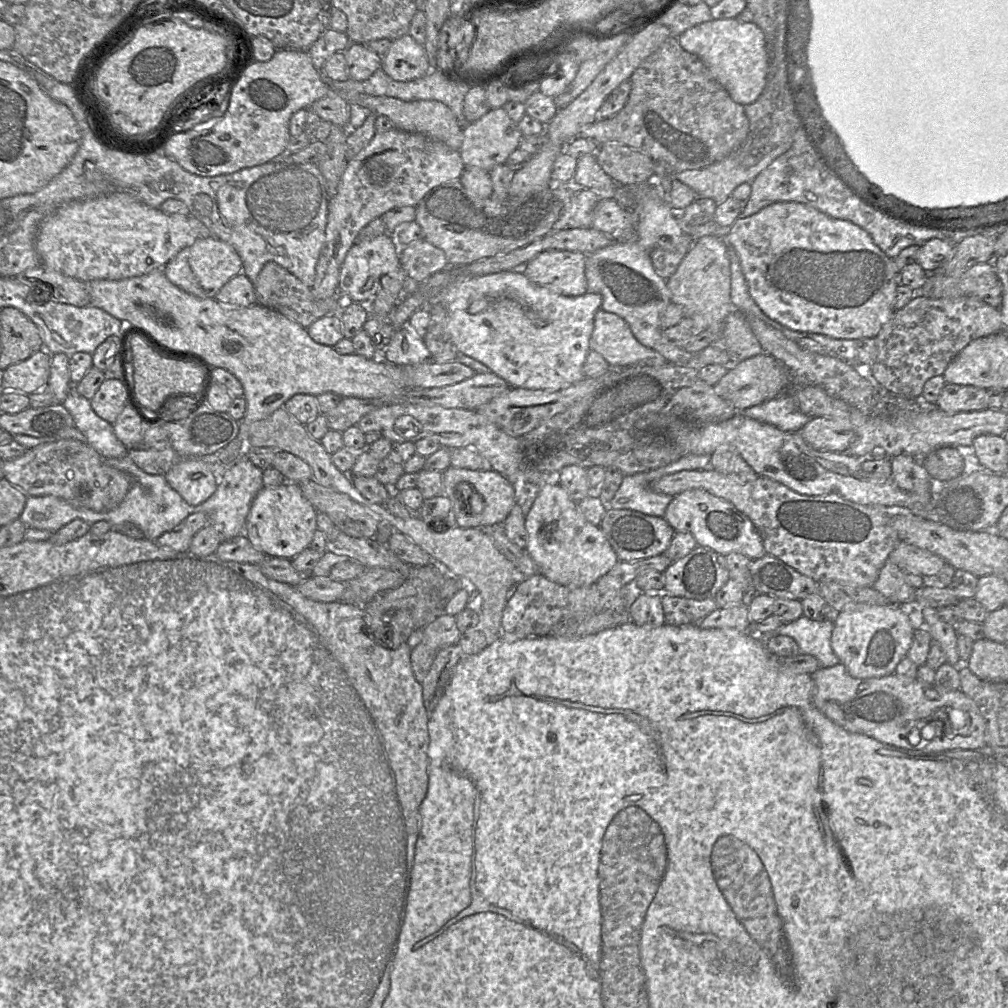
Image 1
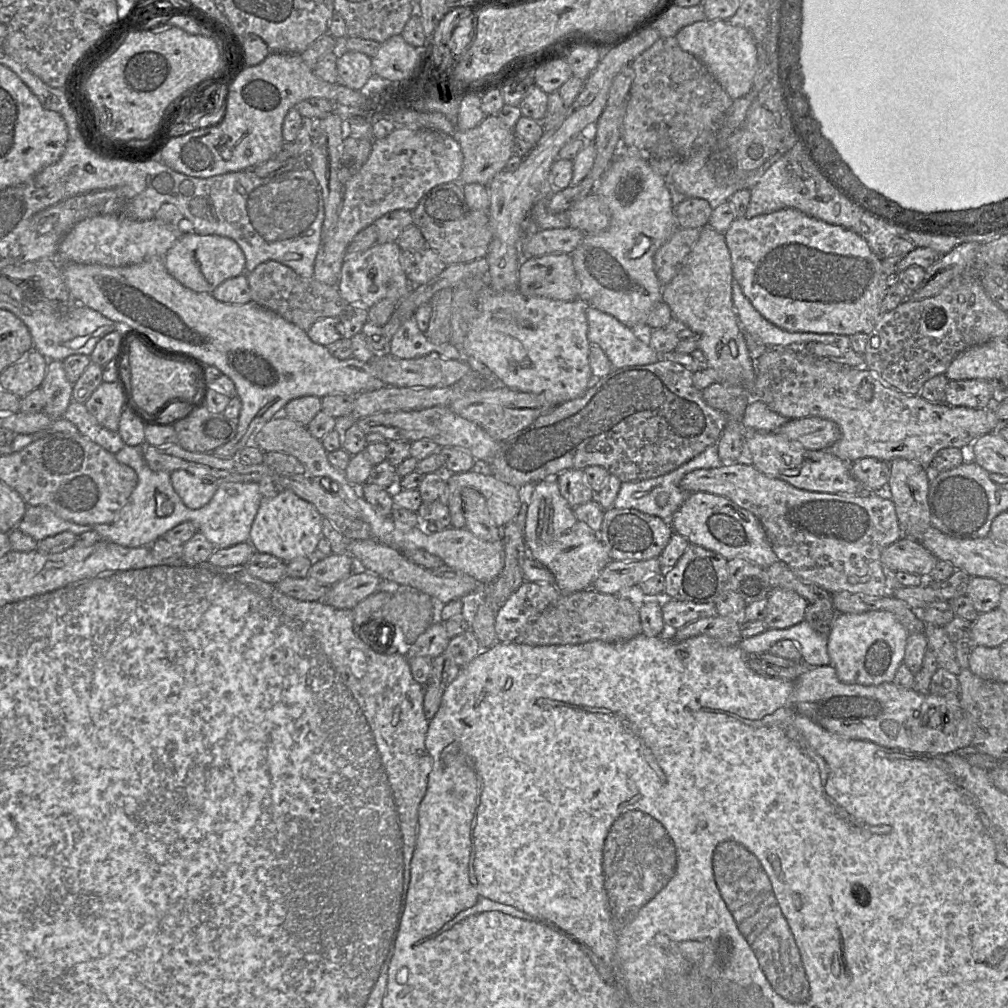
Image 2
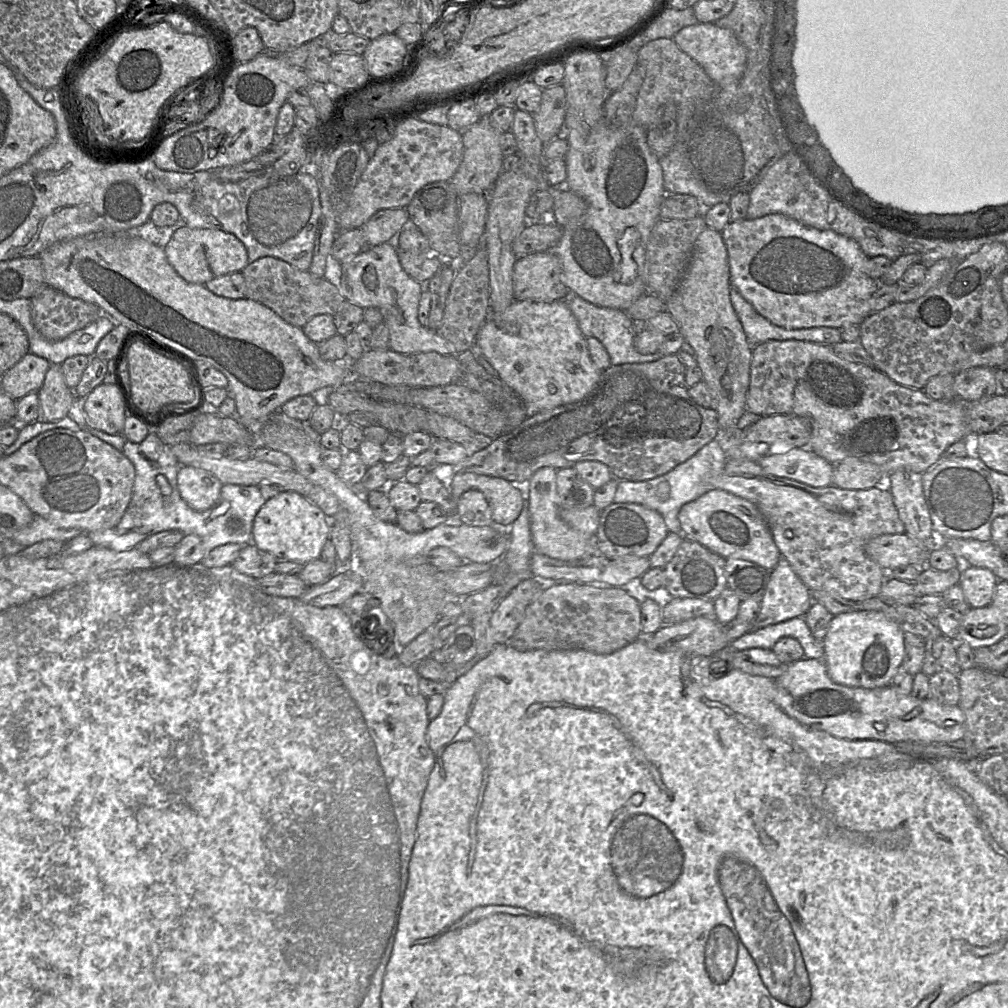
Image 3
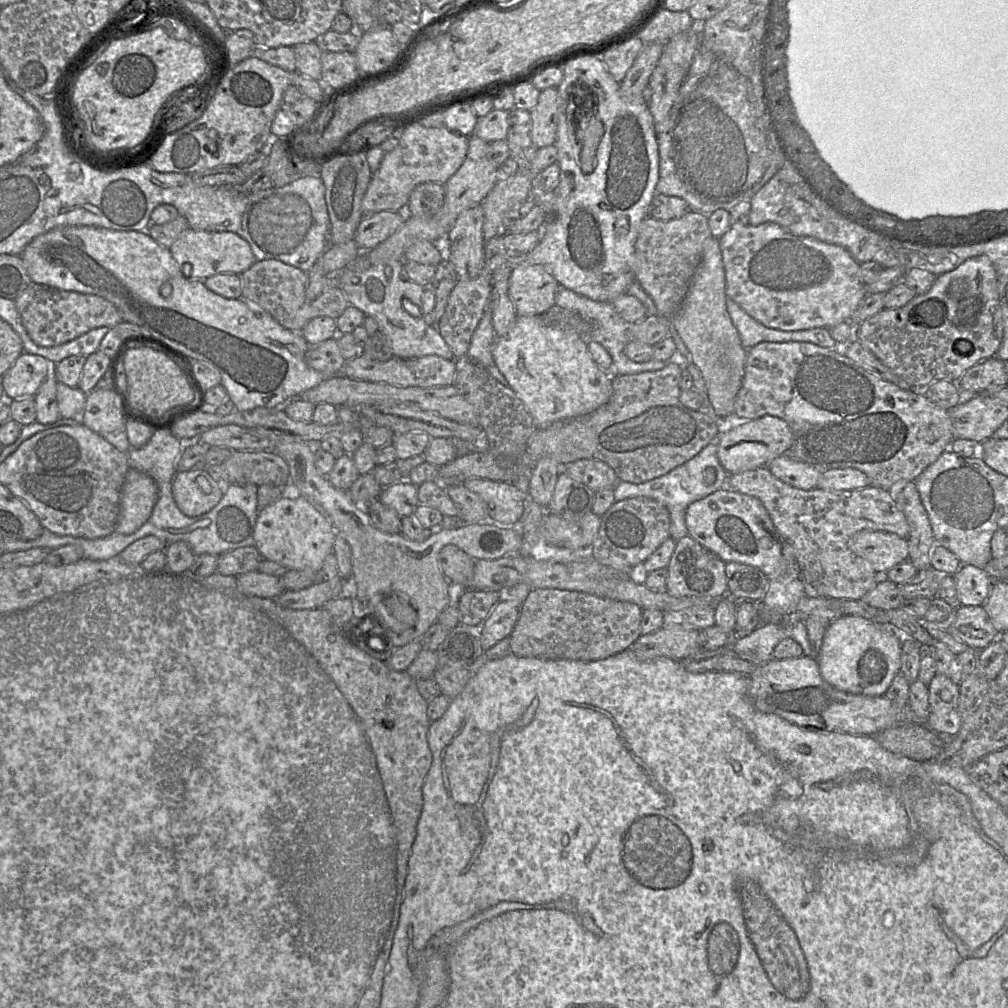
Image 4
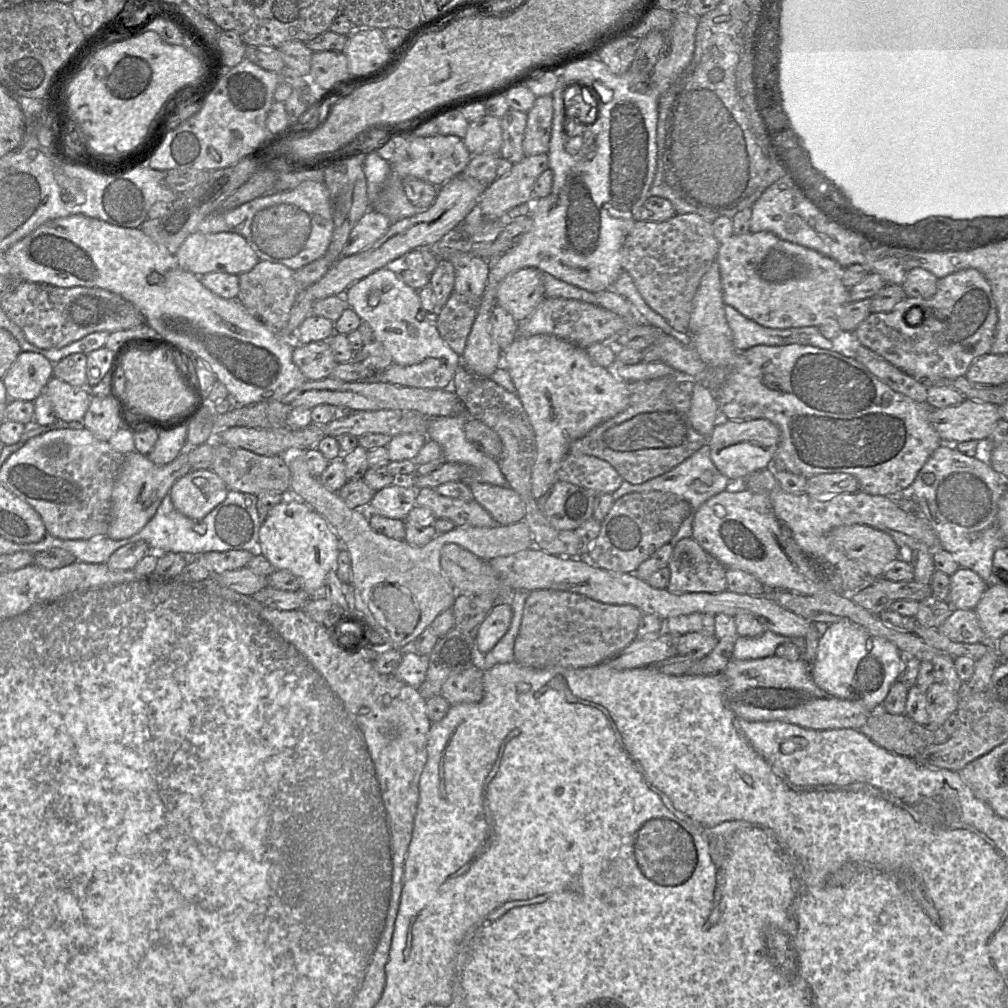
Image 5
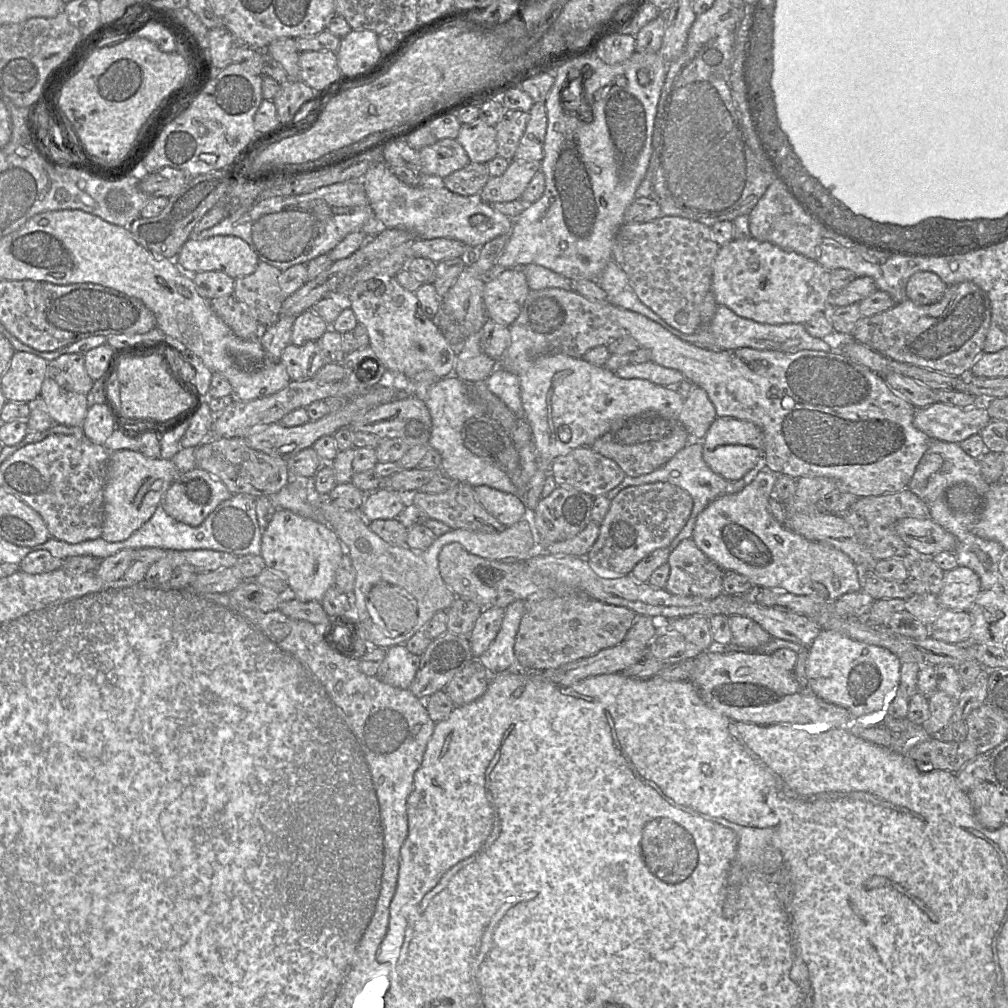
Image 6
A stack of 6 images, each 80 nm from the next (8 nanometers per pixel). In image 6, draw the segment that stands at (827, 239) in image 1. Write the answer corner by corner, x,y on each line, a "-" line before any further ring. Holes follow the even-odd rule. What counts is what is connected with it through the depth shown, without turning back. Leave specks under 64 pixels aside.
754,238
732,239
721,246
713,262
711,291
716,303
725,306
740,317
762,324
804,324
814,315
830,312
830,271
815,261
792,251
786,251
769,242

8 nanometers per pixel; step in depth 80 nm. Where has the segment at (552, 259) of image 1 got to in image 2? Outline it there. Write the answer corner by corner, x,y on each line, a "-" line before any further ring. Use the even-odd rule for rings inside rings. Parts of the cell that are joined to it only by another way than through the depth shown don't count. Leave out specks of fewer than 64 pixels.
571,254
524,257
518,268
518,291
553,300
578,299
578,280

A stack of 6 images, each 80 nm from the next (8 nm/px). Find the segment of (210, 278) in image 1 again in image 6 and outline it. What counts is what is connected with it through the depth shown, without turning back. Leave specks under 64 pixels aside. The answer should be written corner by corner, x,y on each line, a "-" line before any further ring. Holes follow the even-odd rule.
213,236
203,240
189,238
176,257
176,265
181,273
182,270
193,273
223,272
234,279
252,274
258,263
259,258
251,247
235,236

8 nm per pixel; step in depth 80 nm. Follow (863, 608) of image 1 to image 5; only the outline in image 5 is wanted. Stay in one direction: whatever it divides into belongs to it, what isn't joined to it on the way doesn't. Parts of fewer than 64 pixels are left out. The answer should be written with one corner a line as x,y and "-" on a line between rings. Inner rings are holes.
840,621
829,624
826,628
822,627
811,675
814,683
830,695
857,701
874,713
882,708
883,701
900,673
900,650
889,640
872,636
850,621

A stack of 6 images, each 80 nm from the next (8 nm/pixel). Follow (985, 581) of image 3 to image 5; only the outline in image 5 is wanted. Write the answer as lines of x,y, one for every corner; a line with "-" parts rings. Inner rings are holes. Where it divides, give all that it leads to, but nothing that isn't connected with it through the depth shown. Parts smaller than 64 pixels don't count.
959,567
950,576
948,604
953,609
974,610
988,584
973,570

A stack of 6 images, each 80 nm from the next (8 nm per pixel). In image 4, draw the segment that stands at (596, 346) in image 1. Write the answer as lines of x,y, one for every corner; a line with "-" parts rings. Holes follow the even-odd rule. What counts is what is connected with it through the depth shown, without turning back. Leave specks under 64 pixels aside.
559,287
555,297
554,308
566,309
569,312
577,312
595,324
595,329
592,332
591,341
600,343
611,355
613,360
613,369
611,371
612,375
630,375
646,371
656,371
662,369
668,362
651,359
646,362
637,363
630,360
626,356
625,348
630,341
630,324
623,320
623,318
617,313
614,306
610,302
594,301
578,293
575,293
572,290

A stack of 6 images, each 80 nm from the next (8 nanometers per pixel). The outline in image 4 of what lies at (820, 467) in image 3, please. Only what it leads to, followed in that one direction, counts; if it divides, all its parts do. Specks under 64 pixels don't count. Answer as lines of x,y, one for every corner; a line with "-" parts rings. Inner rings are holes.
782,454
773,459
767,466
770,472
782,482
801,490
812,490
817,487
822,472
813,465

